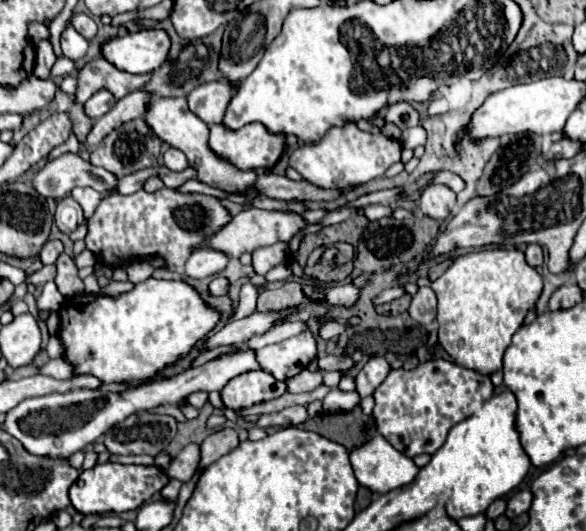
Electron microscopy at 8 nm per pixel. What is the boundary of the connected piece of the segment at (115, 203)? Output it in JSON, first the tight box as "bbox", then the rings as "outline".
{"bbox":[85,188,231,268],"outline":[[[161,188],[151,194],[139,190],[131,196],[111,192],[87,220],[89,232],[85,242],[97,258],[107,258],[109,266],[119,266],[133,256],[149,258],[159,254],[169,264],[181,268],[189,254],[199,248],[207,236],[221,230],[229,220],[231,214],[213,196],[181,194],[171,188]]]}

